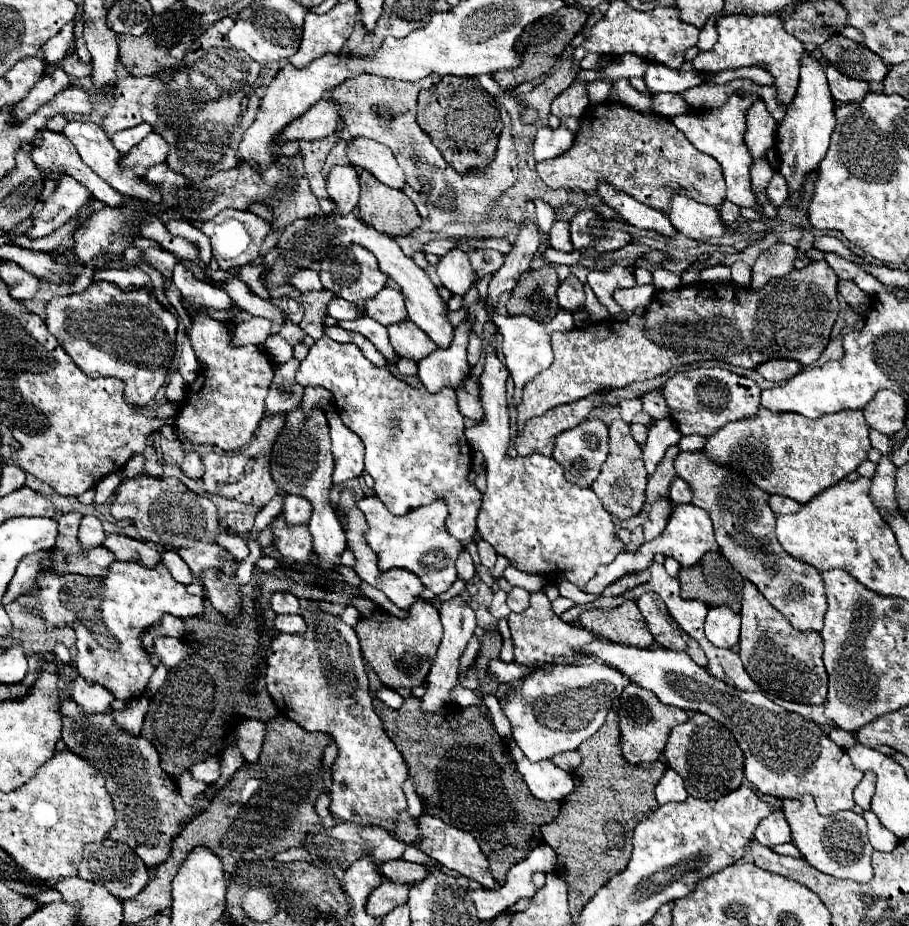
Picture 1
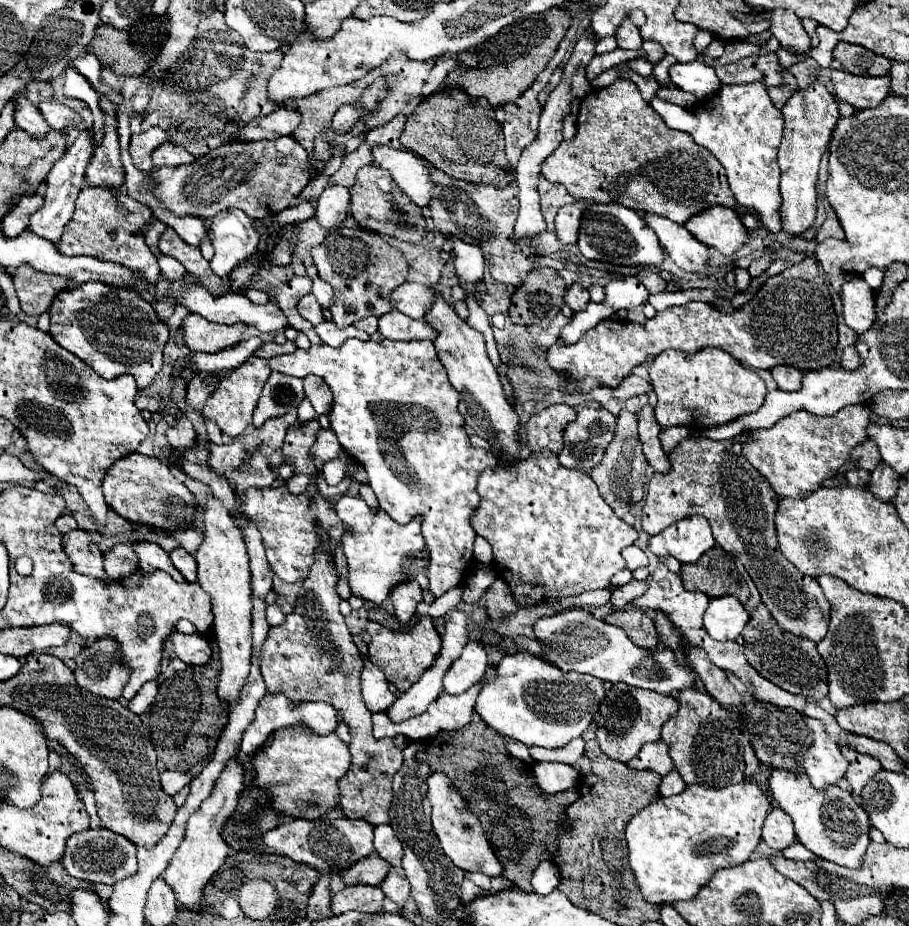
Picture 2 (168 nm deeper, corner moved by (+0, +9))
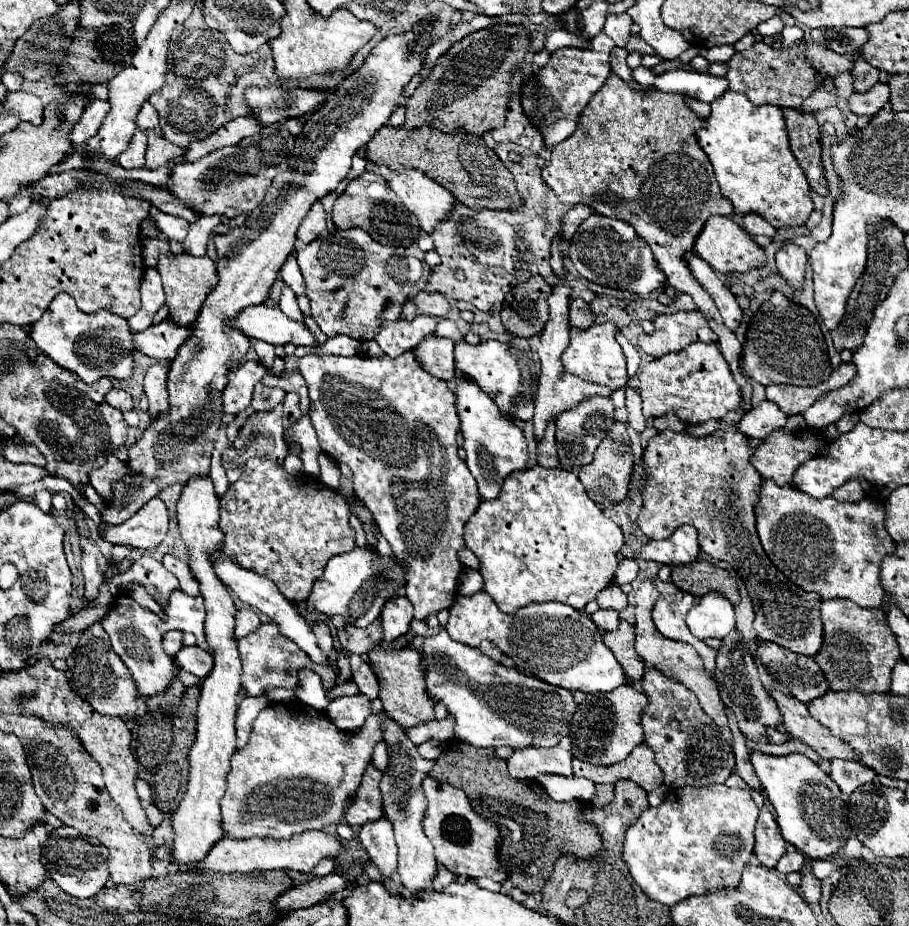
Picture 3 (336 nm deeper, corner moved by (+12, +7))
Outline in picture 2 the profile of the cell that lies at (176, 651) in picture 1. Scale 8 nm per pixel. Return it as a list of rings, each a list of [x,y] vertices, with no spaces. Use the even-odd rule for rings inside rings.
[[[175,631],[173,633],[173,651],[183,663],[189,663],[189,665],[205,665],[211,659],[211,645],[199,633],[183,635],[183,633]]]

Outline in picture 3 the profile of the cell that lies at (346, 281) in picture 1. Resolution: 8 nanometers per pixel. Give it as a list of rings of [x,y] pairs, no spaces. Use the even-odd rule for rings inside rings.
[[[347,229],[325,233],[307,245],[299,245],[297,263],[307,283],[307,297],[311,301],[311,315],[327,337],[345,333],[353,339],[371,339],[385,319],[399,319],[401,303],[409,297],[411,283],[421,277],[421,261],[415,257],[403,257],[395,249],[375,243],[363,229]]]

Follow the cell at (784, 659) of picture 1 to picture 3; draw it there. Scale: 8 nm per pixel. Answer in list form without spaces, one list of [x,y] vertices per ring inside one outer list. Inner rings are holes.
[[[757,639],[757,661],[765,665],[773,679],[787,687],[789,695],[801,703],[811,703],[813,699],[827,693],[827,681],[813,661],[813,657],[793,653],[777,643]]]

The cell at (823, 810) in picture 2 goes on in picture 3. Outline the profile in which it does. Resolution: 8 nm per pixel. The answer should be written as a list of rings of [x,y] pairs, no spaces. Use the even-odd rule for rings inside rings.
[[[759,751],[751,753],[751,763],[763,785],[763,791],[775,807],[777,823],[787,843],[795,845],[809,859],[829,859],[847,843],[851,823],[845,801],[839,797],[843,793],[817,763],[801,753],[773,757]]]

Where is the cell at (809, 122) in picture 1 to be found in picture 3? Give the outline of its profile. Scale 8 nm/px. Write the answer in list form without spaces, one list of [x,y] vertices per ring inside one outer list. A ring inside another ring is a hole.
[[[785,241],[785,245],[777,251],[777,269],[779,269],[779,273],[797,289],[803,283],[805,263],[807,263],[805,249],[795,245],[793,241]]]

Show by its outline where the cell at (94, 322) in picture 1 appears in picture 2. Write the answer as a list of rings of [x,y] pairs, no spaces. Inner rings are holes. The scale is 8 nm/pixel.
[[[87,281],[77,285],[75,289],[67,289],[59,293],[51,305],[51,337],[55,343],[59,343],[63,349],[71,351],[79,359],[83,359],[97,375],[103,379],[115,379],[117,375],[129,373],[133,375],[139,389],[145,389],[151,385],[151,381],[157,377],[163,365],[163,347],[169,337],[167,325],[157,319],[155,309],[151,303],[141,301],[133,291],[115,291],[105,283],[99,281]]]

